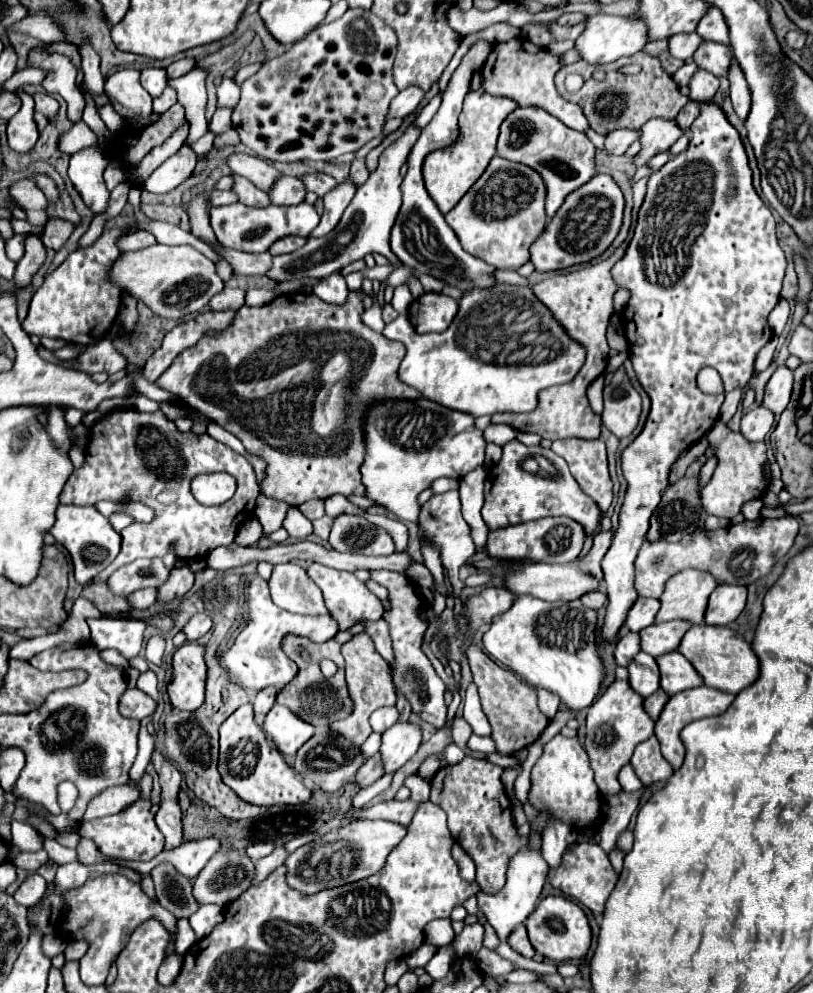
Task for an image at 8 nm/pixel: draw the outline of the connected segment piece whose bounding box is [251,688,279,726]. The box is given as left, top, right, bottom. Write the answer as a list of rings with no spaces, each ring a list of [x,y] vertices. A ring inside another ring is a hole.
[[[265,688],[265,690],[259,690],[253,698],[253,712],[255,712],[255,722],[261,726],[263,724],[263,718],[265,714],[273,708],[275,704],[275,696],[277,696],[277,688]]]

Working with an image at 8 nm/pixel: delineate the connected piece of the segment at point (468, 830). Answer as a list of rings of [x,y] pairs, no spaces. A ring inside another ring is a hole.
[[[463,758],[455,766],[441,768],[430,783],[430,801],[449,814],[449,832],[477,866],[477,884],[485,894],[495,894],[505,884],[509,858],[527,842],[517,838],[511,820],[511,800],[501,784],[503,768],[479,758]]]

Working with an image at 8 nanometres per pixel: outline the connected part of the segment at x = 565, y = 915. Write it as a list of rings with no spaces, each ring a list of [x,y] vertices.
[[[547,896],[543,898],[535,912],[527,918],[527,930],[529,930],[529,940],[533,948],[543,954],[545,958],[553,962],[565,962],[573,958],[583,958],[591,946],[591,928],[589,920],[583,912],[581,906],[571,902],[569,898],[563,896]]]

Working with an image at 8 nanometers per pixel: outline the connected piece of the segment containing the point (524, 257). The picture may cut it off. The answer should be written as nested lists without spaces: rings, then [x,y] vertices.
[[[493,156],[477,184],[447,212],[447,224],[457,234],[463,250],[505,270],[517,270],[529,262],[529,246],[541,234],[545,222],[545,184],[541,176],[525,164],[499,156]]]

